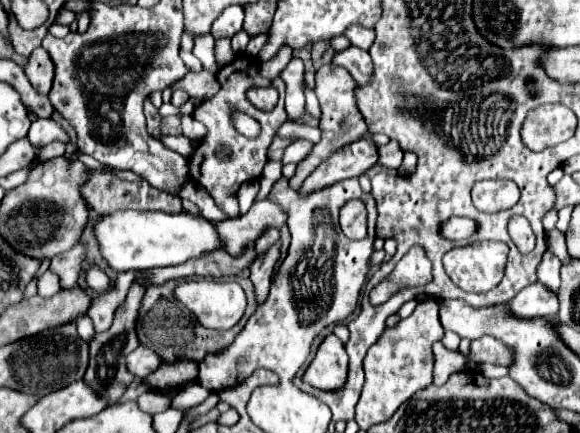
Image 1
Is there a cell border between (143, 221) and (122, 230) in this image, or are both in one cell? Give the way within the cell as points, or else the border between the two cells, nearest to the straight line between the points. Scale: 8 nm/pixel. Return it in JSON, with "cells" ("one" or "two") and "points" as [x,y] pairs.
{"cells":"one","points":[[131,233]]}

